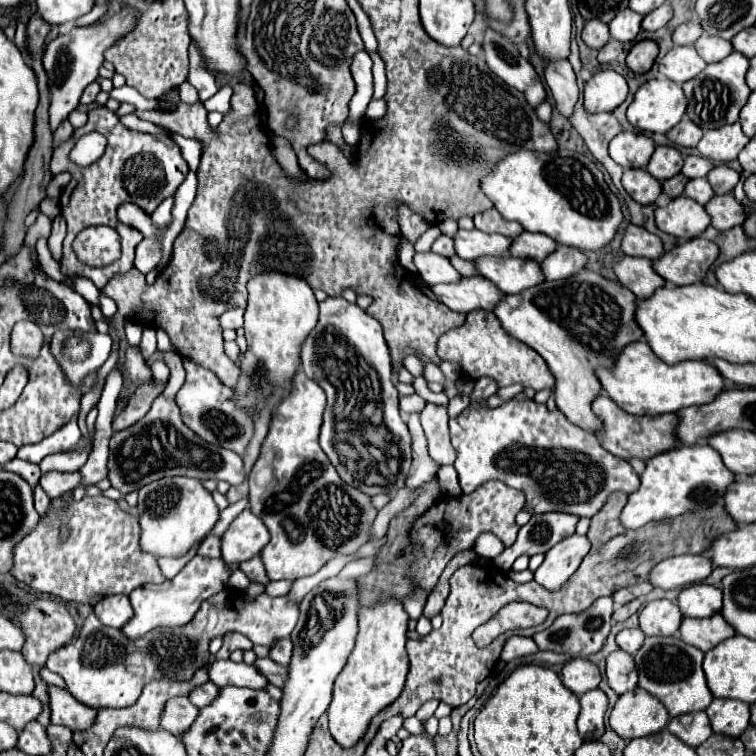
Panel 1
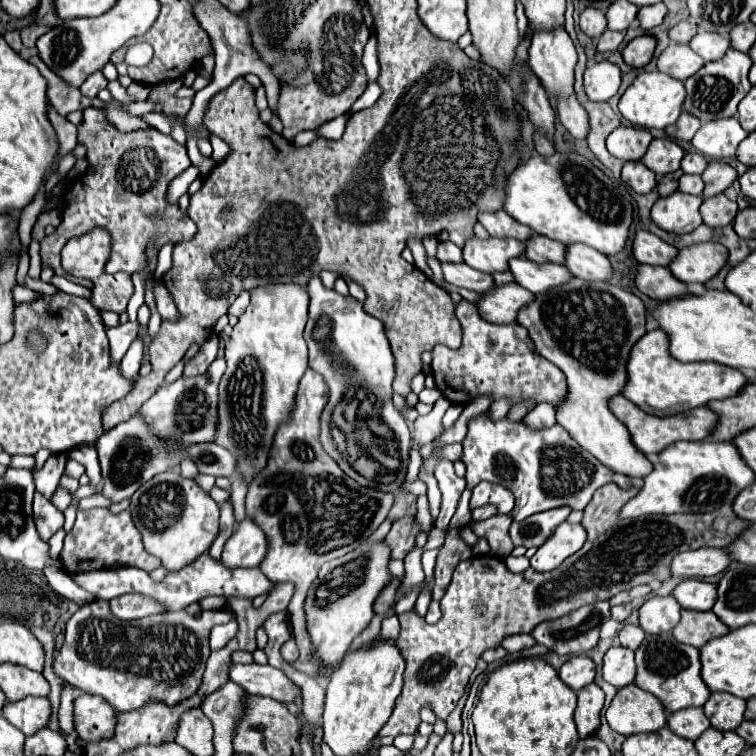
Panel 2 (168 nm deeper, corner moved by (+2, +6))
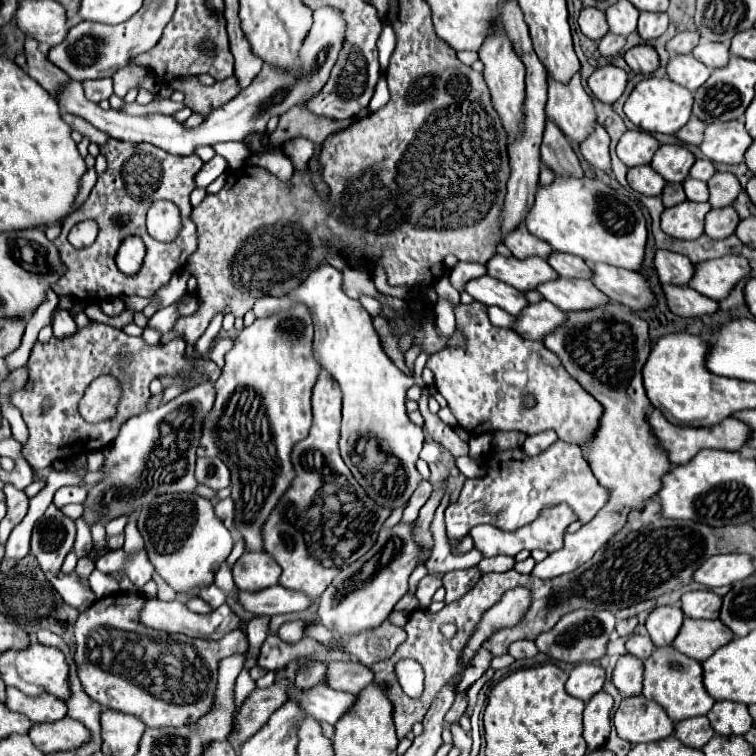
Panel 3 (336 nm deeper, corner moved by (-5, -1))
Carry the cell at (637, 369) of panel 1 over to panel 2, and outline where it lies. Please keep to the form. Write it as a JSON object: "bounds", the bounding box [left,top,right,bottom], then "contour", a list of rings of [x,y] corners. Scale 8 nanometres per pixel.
{"bounds":[623,330,747,414],"contour":[[[653,330],[641,336],[627,360],[627,384],[623,388],[623,396],[631,400],[635,406],[649,414],[671,414],[681,412],[685,408],[697,408],[707,404],[709,400],[721,400],[735,396],[743,386],[747,378],[729,366],[721,366],[715,362],[693,362],[693,364],[683,364],[679,360],[673,360],[667,352],[665,344],[665,332]]]}

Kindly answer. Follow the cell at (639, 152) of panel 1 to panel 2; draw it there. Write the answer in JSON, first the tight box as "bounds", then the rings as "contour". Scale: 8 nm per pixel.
{"bounds":[607,126,653,162],"contour":[[[619,126],[607,136],[607,150],[623,162],[641,160],[651,140],[653,136],[649,134],[649,130],[635,126]]]}

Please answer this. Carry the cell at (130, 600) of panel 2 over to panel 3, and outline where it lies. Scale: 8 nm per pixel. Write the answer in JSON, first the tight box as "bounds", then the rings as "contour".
{"bounds":[140,599,240,641],"contour":[[[148,599],[144,609],[142,609],[140,619],[146,627],[166,631],[166,633],[182,633],[182,635],[188,635],[188,637],[194,637],[194,639],[206,639],[206,641],[218,641],[226,633],[240,627],[240,617],[236,613],[232,613],[232,609],[228,605],[222,605],[222,607],[218,607],[216,611],[212,611],[208,615],[200,615],[200,613],[188,611],[186,605],[178,599],[170,601],[170,603],[160,601],[160,599]]]}

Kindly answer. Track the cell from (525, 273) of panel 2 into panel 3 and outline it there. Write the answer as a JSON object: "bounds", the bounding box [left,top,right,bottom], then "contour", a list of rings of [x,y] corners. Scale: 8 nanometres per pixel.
{"bounds":[538,279,612,311],"contour":[[[556,279],[556,283],[546,283],[538,291],[552,301],[562,311],[588,311],[594,307],[608,305],[612,299],[604,295],[592,281],[586,279]]]}

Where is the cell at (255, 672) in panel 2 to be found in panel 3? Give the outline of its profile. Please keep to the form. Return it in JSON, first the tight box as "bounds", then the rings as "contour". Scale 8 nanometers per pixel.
{"bounds":[288,685,356,725],"contour":[[[328,685],[312,687],[312,691],[296,691],[296,687],[292,687],[288,691],[288,699],[296,699],[316,721],[326,721],[332,725],[340,721],[356,703],[356,695],[336,691]]]}

